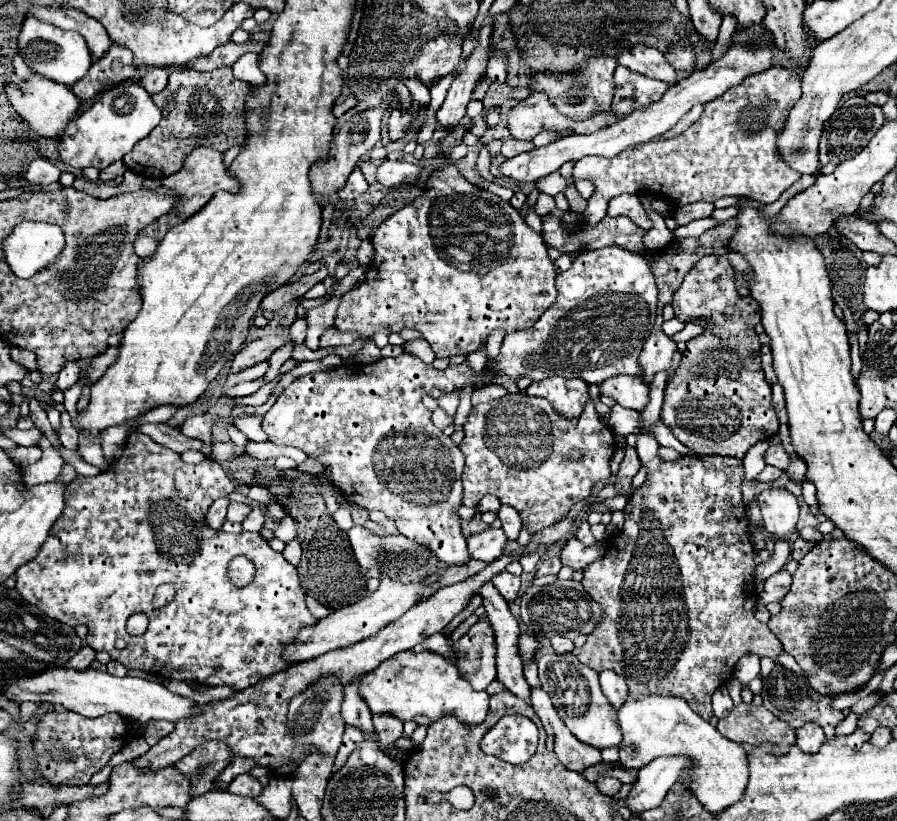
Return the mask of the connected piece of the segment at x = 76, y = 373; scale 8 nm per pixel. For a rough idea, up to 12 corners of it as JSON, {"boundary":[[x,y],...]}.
{"boundary":[[78,360],[66,362],[56,386],[68,390],[80,380]]}

